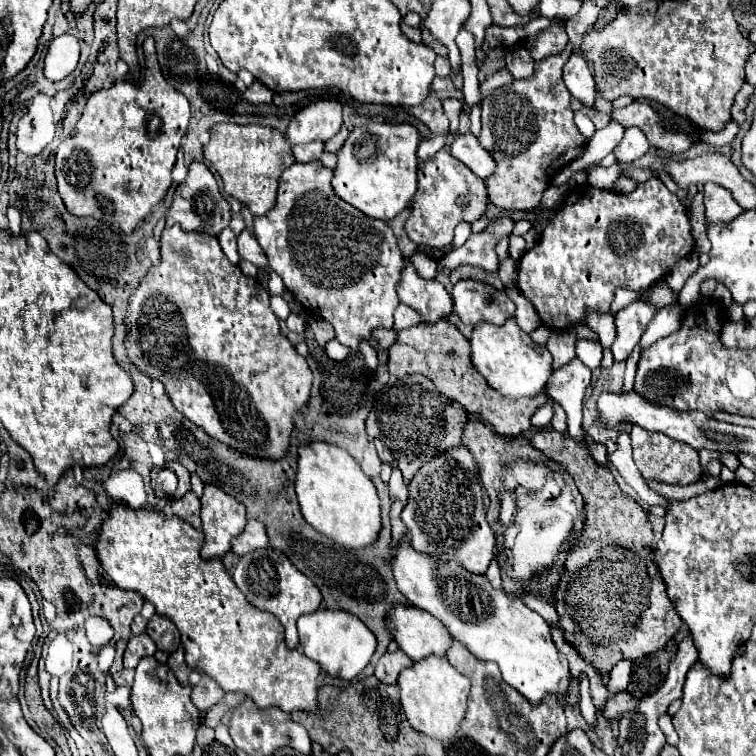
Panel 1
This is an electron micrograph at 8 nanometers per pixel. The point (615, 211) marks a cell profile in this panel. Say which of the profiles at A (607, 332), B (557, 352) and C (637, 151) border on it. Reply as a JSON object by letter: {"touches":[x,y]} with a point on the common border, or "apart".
{"A":{"touches":[593,309]},"B":{"touches":[562,329]},"C":"apart"}

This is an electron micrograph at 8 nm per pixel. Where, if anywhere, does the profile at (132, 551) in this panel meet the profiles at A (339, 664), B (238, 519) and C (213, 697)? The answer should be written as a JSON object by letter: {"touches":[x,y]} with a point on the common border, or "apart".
{"A":{"touches":[310,658]},"B":{"touches":[201,547]},"C":{"touches":[214,681]}}

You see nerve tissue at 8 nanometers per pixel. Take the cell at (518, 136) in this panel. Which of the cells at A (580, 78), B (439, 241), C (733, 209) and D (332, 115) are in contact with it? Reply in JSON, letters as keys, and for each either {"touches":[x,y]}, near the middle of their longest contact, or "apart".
{"A":{"touches":[563,79]},"B":{"touches":[487,191]},"C":"apart","D":"apart"}

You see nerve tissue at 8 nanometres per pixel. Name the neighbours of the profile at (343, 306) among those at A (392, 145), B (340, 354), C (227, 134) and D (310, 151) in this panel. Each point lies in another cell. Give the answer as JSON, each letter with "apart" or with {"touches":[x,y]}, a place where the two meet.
{"A":{"touches":[351,204]},"B":{"touches":[344,345]},"C":{"touches":[277,192]},"D":{"touches":[307,162]}}

